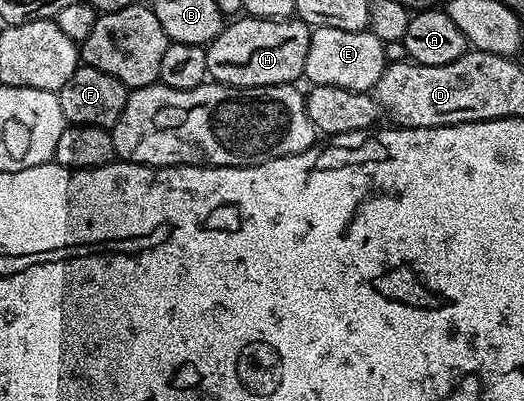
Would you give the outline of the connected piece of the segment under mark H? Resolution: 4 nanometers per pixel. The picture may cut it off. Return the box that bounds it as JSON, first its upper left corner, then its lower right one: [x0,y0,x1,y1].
[206,16,311,86]

